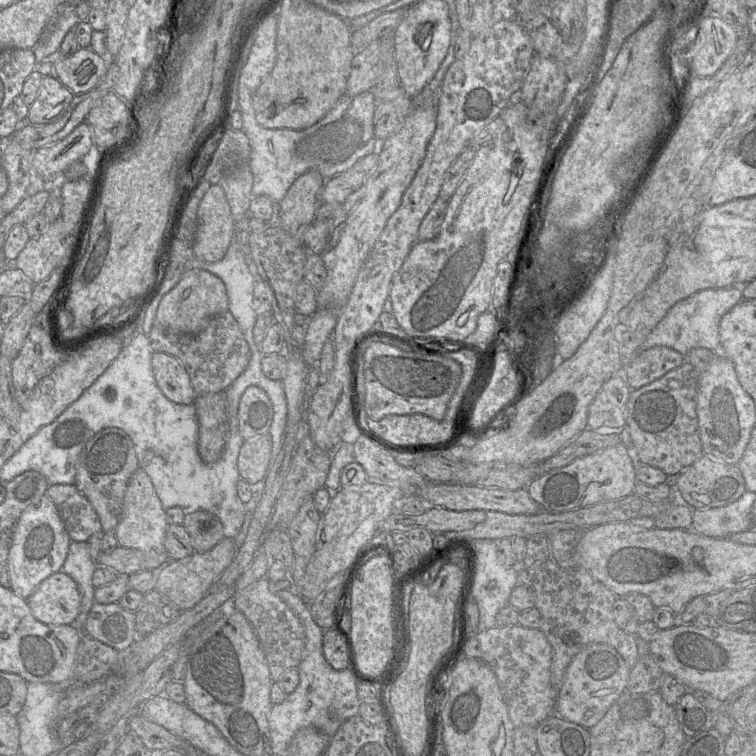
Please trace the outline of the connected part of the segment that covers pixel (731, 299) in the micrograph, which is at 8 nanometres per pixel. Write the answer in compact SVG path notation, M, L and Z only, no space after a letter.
M741 287L706 289L676 303L644 341L641 350L665 346L686 356L693 348L720 351L721 318L743 300Z

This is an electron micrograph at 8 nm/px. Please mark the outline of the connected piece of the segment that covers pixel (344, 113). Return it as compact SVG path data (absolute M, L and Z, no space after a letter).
M372 91L356 96L344 94L316 124L304 130L247 127L251 145L249 166L253 174L252 196L267 196L280 202L302 174L317 171L326 180L350 169L359 159L377 152L373 115L376 100Z

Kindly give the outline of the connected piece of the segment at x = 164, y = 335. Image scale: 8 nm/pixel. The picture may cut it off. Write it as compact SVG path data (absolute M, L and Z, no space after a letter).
M227 310L215 316L199 334L183 334L153 325L148 335L151 350L177 358L190 376L196 397L225 391L246 369L250 360L250 349L233 315Z

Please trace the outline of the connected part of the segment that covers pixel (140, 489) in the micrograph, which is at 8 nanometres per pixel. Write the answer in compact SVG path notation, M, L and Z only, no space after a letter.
M138 468L129 480L121 518L114 532L119 546L141 551L164 550L164 538L168 528L165 510L151 479L143 469Z

